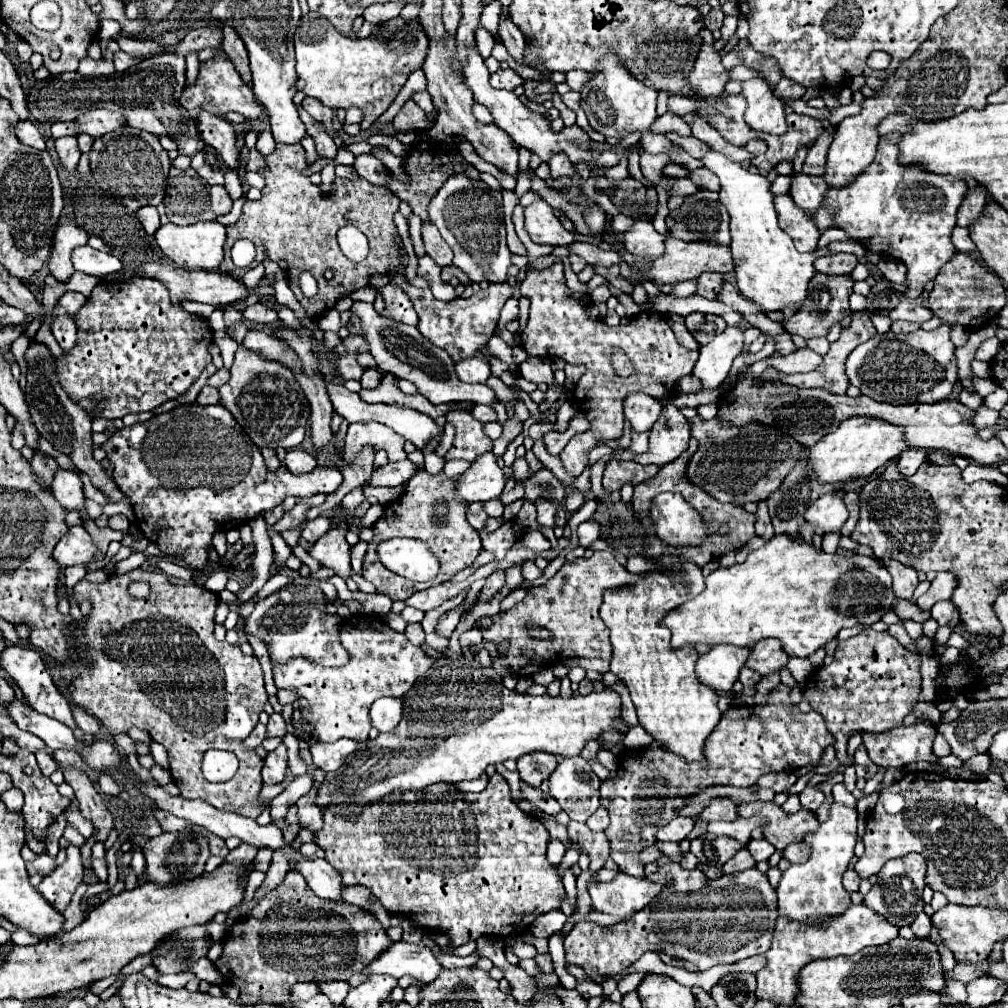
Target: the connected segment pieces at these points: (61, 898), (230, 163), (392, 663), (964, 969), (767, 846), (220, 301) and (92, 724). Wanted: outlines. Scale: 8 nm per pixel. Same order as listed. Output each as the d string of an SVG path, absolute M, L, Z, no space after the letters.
M75 845L67 847L67 861L53 869L43 881L37 885L37 891L47 899L47 903L63 913L69 905L77 885L83 881L83 865L81 865L81 851Z
M203 111L199 117L199 135L207 145L219 151L229 169L239 171L243 167L243 161L239 159L239 151L235 147L235 127L225 117L215 117Z
M357 617L347 619L341 631L341 643L343 647L349 651L351 659L345 667L321 667L305 657L297 657L287 661L285 665L277 665L273 667L273 677L275 677L275 685L277 687L289 687L293 691L297 691L301 697L305 697L311 705L311 709L303 709L303 717L309 719L309 723L315 727L315 733L319 735L321 743L331 743L331 741L339 741L339 737L347 737L353 741L367 741L369 737L369 729L371 729L371 717L369 717L369 709L373 705L375 699L387 695L387 697L403 697L413 683L433 665L433 659L417 645L409 643L407 637L403 633L393 631L385 621L383 621L383 631L373 629L371 625L357 621Z
M957 963L955 965L955 969L953 971L945 971L943 973L943 977L945 977L945 981L947 979L955 979L955 981L963 981L963 983L969 983L969 981L973 981L975 977L981 977L983 973L975 967L975 965L965 965L965 963Z
M761 839L761 841L749 841L747 843L747 849L751 853L751 857L759 863L759 861L767 861L773 853L775 853L775 847L767 841L767 839Z
M145 263L139 269L143 275L149 275L149 277L161 281L169 289L171 301L175 305L181 305L181 299L193 299L199 303L215 305L215 307L227 307L229 303L251 295L251 291L247 291L247 287L243 287L241 279L235 279L233 275L219 273L219 271L185 271L185 269L177 269L177 267L163 265L163 263Z
M71 705L71 713L73 713L75 723L81 727L81 731L83 731L85 735L99 737L99 721L97 721L93 715L89 715L85 709L75 707L75 705Z

